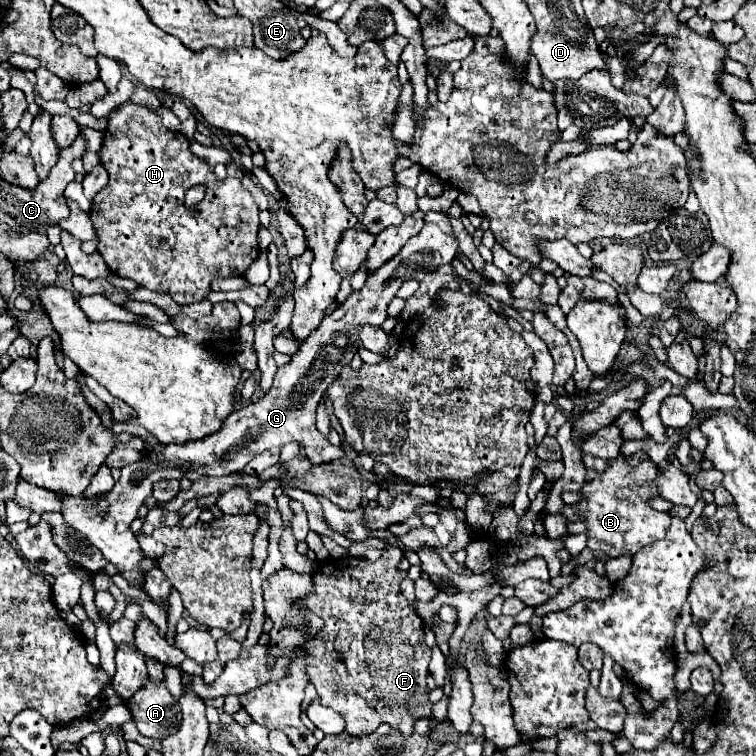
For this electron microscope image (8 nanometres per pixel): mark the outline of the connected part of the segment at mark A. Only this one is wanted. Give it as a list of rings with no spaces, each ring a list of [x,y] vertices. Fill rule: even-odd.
[[[147,681],[147,685],[135,693],[131,713],[139,733],[147,737],[165,739],[175,733],[181,723],[177,699],[165,689],[163,683],[155,685]]]

